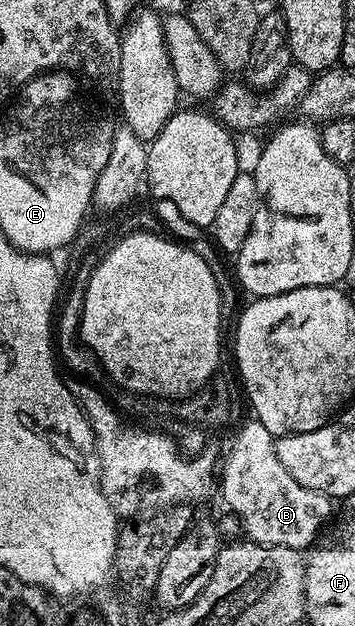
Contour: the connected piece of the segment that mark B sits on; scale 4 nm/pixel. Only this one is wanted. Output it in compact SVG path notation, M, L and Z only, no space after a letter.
M250 418L249 421L244 423L242 428L237 432L224 460L224 466L222 468L222 496L231 509L229 511L239 522L241 531L243 532L244 530L246 532L245 537L249 541L262 543L263 546L292 547L299 551L307 549L315 543L314 538L329 518L333 506L332 500L327 494L320 493L316 489L308 489L304 485L300 485L292 476L290 476L290 472L287 472L286 468L283 467L282 462L278 460L274 436L266 431L265 426L255 418Z

